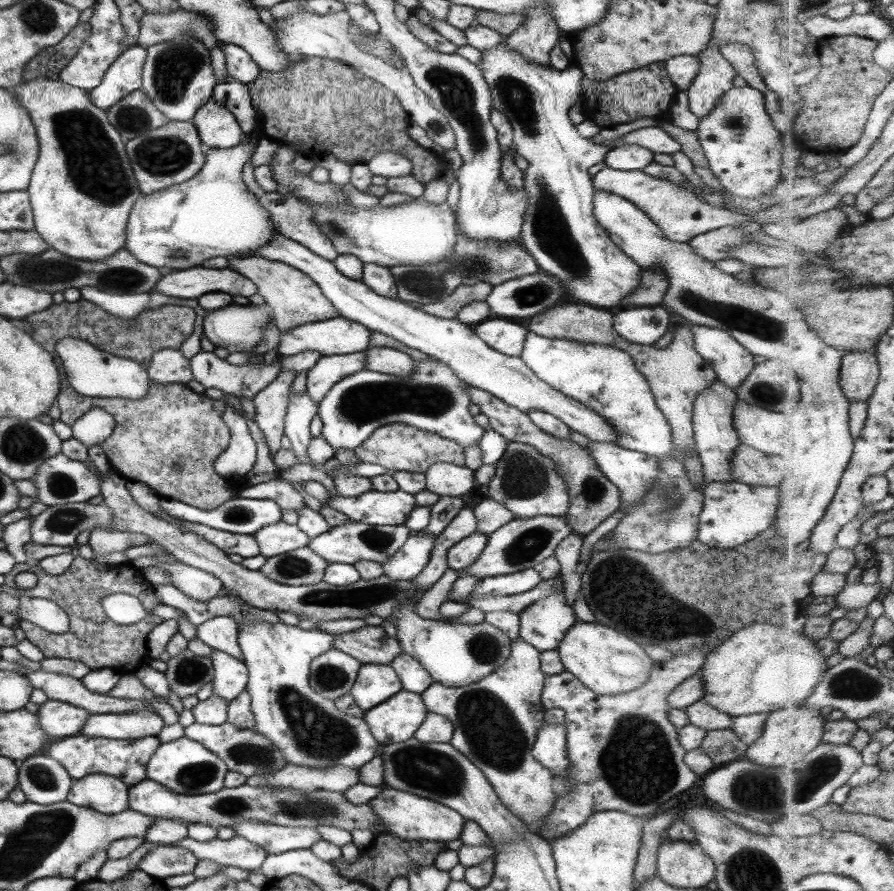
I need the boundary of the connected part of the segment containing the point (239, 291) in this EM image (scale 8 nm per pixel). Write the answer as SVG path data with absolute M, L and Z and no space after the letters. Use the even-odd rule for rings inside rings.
M197 266L173 274L165 272L151 291L180 299L196 299L207 292L221 292L229 293L235 300L239 300L237 296L245 296L244 301L248 301L256 294L256 286L227 267L211 270L211 267Z

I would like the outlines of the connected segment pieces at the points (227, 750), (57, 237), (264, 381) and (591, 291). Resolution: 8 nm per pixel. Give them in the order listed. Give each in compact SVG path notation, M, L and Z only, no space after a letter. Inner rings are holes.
M224 723L217 726L208 726L203 724L189 724L183 728L184 737L202 744L209 752L212 752L217 758L220 758L227 767L227 770L233 770L249 778L256 774L269 774L274 770L279 770L287 766L282 752L271 744L268 738L254 732L253 729L237 729L235 726Z
M41 76L33 80L22 81L19 86L15 86L10 91L13 92L19 104L24 106L27 114L31 117L31 122L36 130L38 140L39 154L26 189L34 222L33 230L35 230L37 235L47 244L48 249L53 249L75 260L87 260L91 262L93 260L105 260L107 257L115 255L115 252L122 250L124 246L125 227L129 212L135 201L143 196L142 193L139 192L137 182L135 182L135 178L133 177L130 162L124 149L124 141L119 136L119 132L109 124L109 121L106 119L105 111L93 106L87 91L69 86L68 84L63 84L58 79L51 80L50 78Z
M200 350L188 359L190 370L192 372L192 379L199 382L203 388L217 388L219 392L223 393L224 400L226 396L233 396L237 400L252 400L252 398L260 391L263 390L280 371L279 355L276 355L275 361L271 365L265 365L259 358L252 360L247 364L233 366L226 360L217 358L212 352Z
M504 40L495 48L484 50L477 66L489 87L492 108L502 112L510 122L514 152L527 161L527 169L522 172L521 189L527 197L527 210L523 212L518 243L535 259L539 270L553 275L568 288L568 294L574 302L603 310L619 306L622 298L630 295L639 284L641 270L609 241L592 214L594 189L592 177L587 171L591 166L602 162L608 148L583 138L568 117L572 106L582 104L581 79L584 74L574 63L559 71L551 66L527 62L518 52L506 48Z

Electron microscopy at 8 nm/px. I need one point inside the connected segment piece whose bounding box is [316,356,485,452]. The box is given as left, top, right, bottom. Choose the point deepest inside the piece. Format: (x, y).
(433, 399)

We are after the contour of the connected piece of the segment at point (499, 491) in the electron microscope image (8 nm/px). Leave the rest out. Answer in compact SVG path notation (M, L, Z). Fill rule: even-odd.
M509 441L507 450L494 464L493 476L487 483L487 496L501 503L517 518L531 518L537 515L561 516L568 509L568 494L565 483L556 471L556 465L541 456L536 448Z

